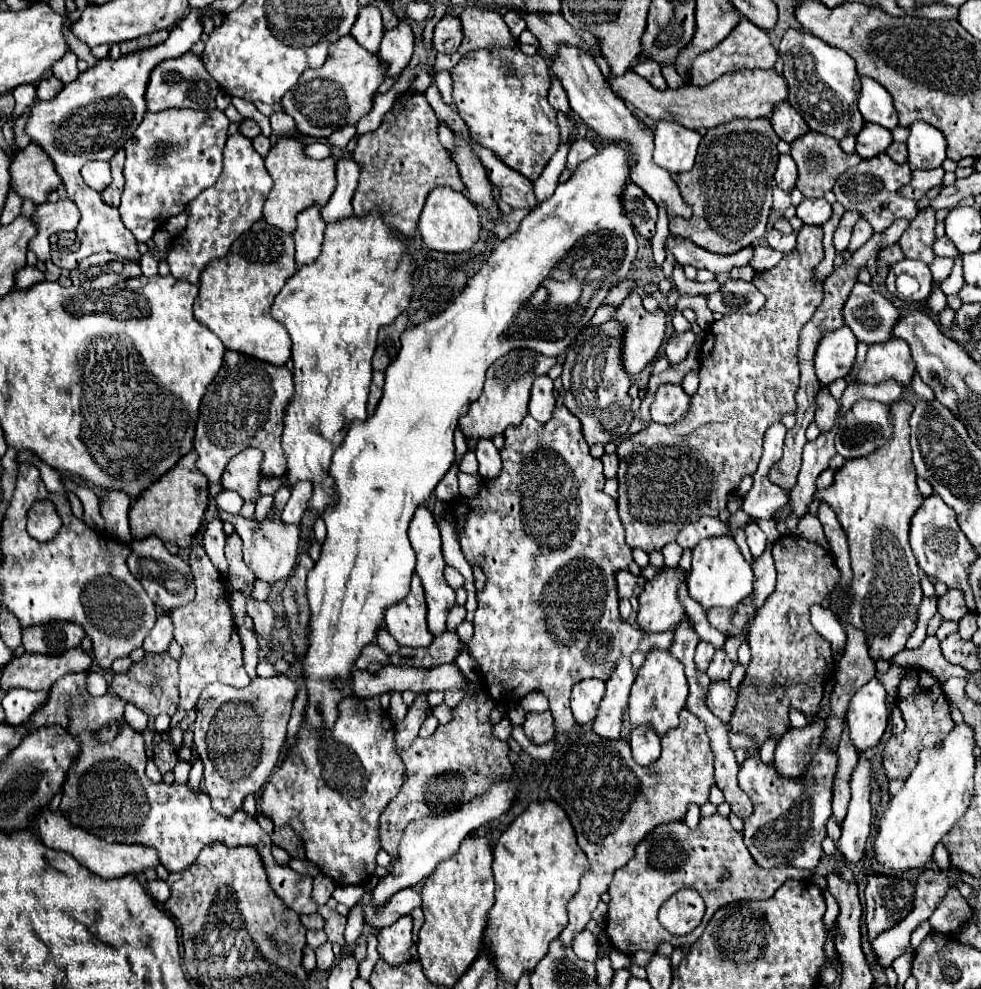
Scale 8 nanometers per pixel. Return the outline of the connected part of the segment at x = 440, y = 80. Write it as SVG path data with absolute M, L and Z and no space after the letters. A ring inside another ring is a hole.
M437 72L435 82L441 90L441 98L445 100L445 104L451 104L451 76L449 76L449 72Z

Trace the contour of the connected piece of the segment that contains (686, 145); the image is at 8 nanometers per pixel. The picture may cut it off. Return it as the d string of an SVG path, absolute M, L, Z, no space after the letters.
M661 120L655 128L655 162L669 174L681 174L693 168L701 134L673 120Z

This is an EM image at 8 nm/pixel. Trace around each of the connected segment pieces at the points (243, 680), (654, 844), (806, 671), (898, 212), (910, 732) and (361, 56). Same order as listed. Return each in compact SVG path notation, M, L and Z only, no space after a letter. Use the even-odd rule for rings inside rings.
M201 546L191 550L189 556L191 572L195 578L197 586L197 596L191 604L171 610L169 616L175 626L175 642L181 646L181 658L179 658L179 708L183 710L193 710L201 690L211 684L211 682L223 682L235 688L243 688L251 682L243 668L243 658L241 658L241 642L235 632L235 622L231 614L231 606L227 602L227 592L225 592L225 580L219 574L219 570L211 564L209 556Z
M713 814L709 818L699 818L699 824L695 828L689 828L685 822L673 822L673 824L661 824L661 828L655 828L653 832L649 832L649 836L645 836L645 840L641 840L635 848L635 856L629 860L629 864L625 864L621 870L615 872L611 884L609 884L609 914L607 914L607 926L605 932L609 936L609 940L613 942L615 948L619 948L625 954L633 954L637 950L649 950L655 952L659 944L669 942L673 946L689 946L693 944L701 932L705 930L705 924L711 920L711 916L725 904L731 902L739 902L739 900L767 900L771 898L787 880L809 880L813 876L813 872L809 870L801 870L801 868L793 868L793 866L777 866L771 870L763 870L755 864L755 860L751 858L749 850L743 844L743 834L737 832L731 824L729 818ZM683 888L691 888L697 890L701 894L701 898L705 900L705 916L703 916L703 926L695 928L691 934L687 936L671 936L657 920L657 912L663 906L663 902L667 902L671 898L671 894L683 890Z
M781 536L773 544L773 558L777 566L777 588L757 610L749 624L751 664L745 680L739 686L731 730L747 734L761 746L769 736L783 736L789 730L789 708L811 716L819 710L825 682L835 672L831 644L815 632L809 620L813 604L821 604L835 590L841 572L833 556L817 542L801 536Z
M885 152L869 158L869 160L861 160L857 166L845 170L835 186L833 192L837 196L837 202L845 206L845 210L857 210L863 214L863 218L873 226L875 232L883 232L887 230L897 218L905 218L905 220L913 220L917 216L917 206L913 200L907 200L903 196L897 194L897 190L905 184L909 184L911 180L911 168L909 164L897 164L893 162Z
M907 668L905 670L905 676L903 676L899 688L897 688L897 708L901 710L907 726L901 734L889 738L889 742L885 744L883 766L885 766L885 772L887 772L889 780L907 778L911 774L911 770L915 768L917 754L923 748L933 748L955 726L941 684L937 682L935 676L931 676L929 672L925 672L921 668Z
M343 36L341 40L333 42L329 46L329 56L325 60L325 64L317 70L309 70L305 74L301 74L301 80L283 96L281 100L281 106L283 106L283 112L287 112L295 124L297 124L297 130L303 134L303 136L311 136L311 138L317 138L317 140L323 140L325 136L329 136L333 130L337 128L343 128L343 126L355 126L359 122L359 118L363 118L371 106L373 106L373 94L377 90L377 86L383 82L383 72L385 72L385 66L381 64L379 56L367 52L365 48L361 48L353 36Z

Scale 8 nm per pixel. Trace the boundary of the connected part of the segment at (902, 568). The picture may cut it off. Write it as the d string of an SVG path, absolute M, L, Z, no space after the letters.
M897 400L889 406L889 412L893 424L891 444L877 448L871 456L847 460L843 468L835 472L833 486L815 493L817 499L827 502L833 512L837 512L837 520L849 538L851 568L855 574L847 594L853 598L853 606L843 620L863 632L869 632L867 638L871 640L871 656L875 660L891 660L897 650L905 648L909 634L915 630L913 618L917 616L923 600L919 566L909 546L909 522L923 502L915 484L917 474L909 446L909 416L913 412L913 404Z

